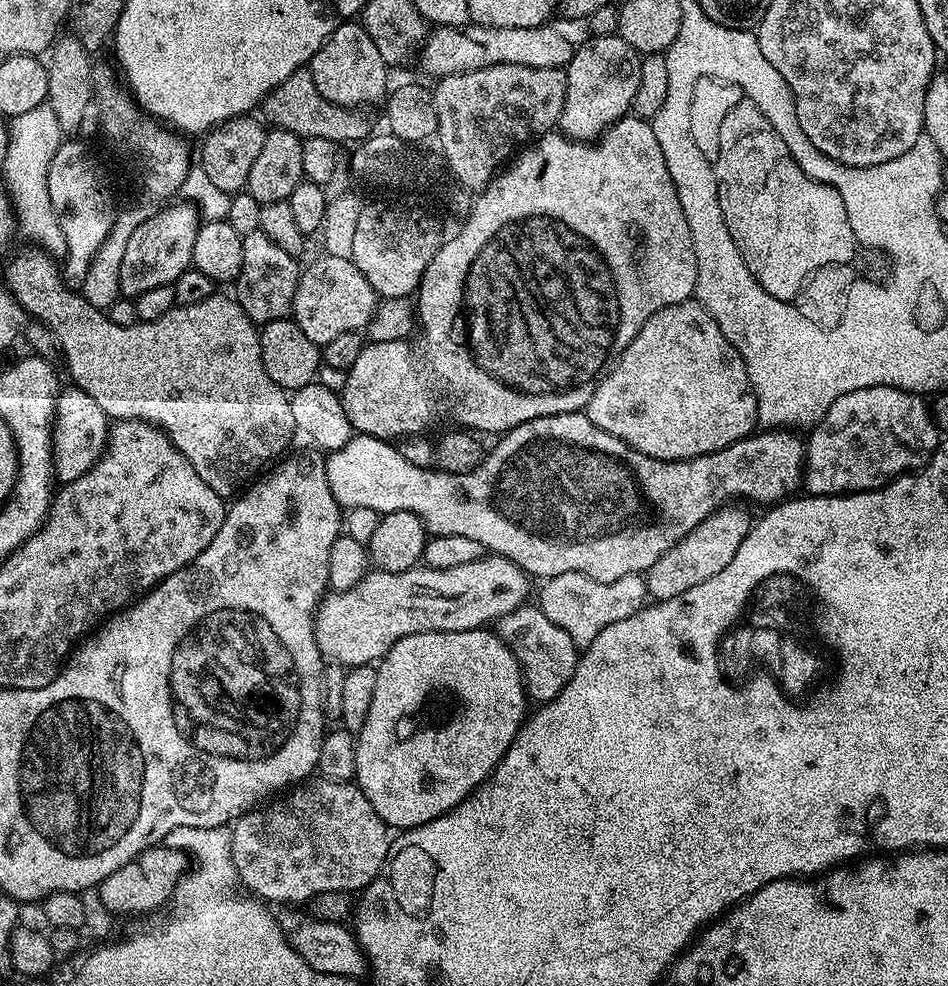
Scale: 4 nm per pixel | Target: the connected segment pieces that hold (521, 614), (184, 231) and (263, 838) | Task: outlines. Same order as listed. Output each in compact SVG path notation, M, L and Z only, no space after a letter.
M524 603L518 610L506 614L498 622L498 634L510 646L514 658L520 663L520 671L524 674L524 687L531 699L536 702L547 702L558 698L570 682L576 669L578 649L576 644L562 630L562 626L554 626L546 614L542 614L539 606Z
M179 202L180 204L169 203L167 206L169 208L164 208L161 210L153 211L152 217L148 221L144 222L142 226L138 227L138 230L130 237L130 242L126 245L126 252L122 257L122 264L120 270L120 288L119 295L124 298L135 298L146 294L146 290L154 290L154 286L166 286L167 284L173 285L176 279L183 274L184 271L192 268L192 255L194 254L194 238L196 237L196 229L198 227L198 212L191 203L188 202Z
M314 778L283 796L286 797L245 812L231 827L231 856L243 887L245 884L249 893L267 903L278 904L306 904L318 894L351 893L367 888L379 875L392 838L387 824L359 788L350 782Z

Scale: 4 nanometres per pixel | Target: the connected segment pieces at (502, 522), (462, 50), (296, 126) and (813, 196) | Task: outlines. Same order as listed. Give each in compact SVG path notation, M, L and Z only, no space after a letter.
M563 412L557 416L543 416L534 418L530 422L522 422L517 428L503 433L500 440L480 461L480 465L466 474L450 474L435 470L433 467L419 468L402 458L399 447L395 443L378 440L373 436L354 434L346 442L344 448L334 449L327 453L324 460L326 478L330 482L330 494L341 506L341 509L349 510L356 507L365 507L376 513L409 512L414 514L424 524L425 529L432 536L445 536L446 534L462 534L465 538L474 538L474 542L482 542L482 546L492 554L504 556L510 562L514 562L528 573L529 577L547 578L558 574L586 574L598 582L614 582L618 578L644 574L654 566L654 562L662 558L680 540L688 534L715 510L723 508L729 502L744 502L749 500L752 504L764 504L771 506L781 503L793 495L795 488L801 487L804 479L804 453L806 444L803 439L796 437L792 430L760 430L750 436L743 436L738 442L726 446L721 452L711 452L705 456L696 456L693 460L659 460L650 458L638 450L634 450L626 442L614 438L614 434L606 434L583 412Z
M468 22L463 27L433 27L418 49L418 61L432 78L447 78L459 72L489 68L499 64L517 64L527 68L567 69L572 60L571 44L553 26L539 28L484 28Z
M307 67L299 68L297 72L290 74L290 78L282 82L282 86L278 86L264 99L263 112L265 116L263 119L272 128L290 130L301 138L330 138L330 142L334 142L337 146L363 142L374 132L372 120L367 116L364 108L338 106L322 98L318 86L314 86L314 78Z
M747 98L739 100L734 106L734 110L730 110L730 114L726 114L726 119L722 121L722 130L718 138L718 158L714 161L714 171L716 174L716 189L718 190L718 206L722 210L726 230L730 234L738 254L742 254L742 262L746 262L746 270L750 270L750 274L756 279L758 286L762 286L762 290L766 290L766 294L770 294L770 298L789 302L795 301L803 293L808 272L824 271L826 256L823 256L820 252L832 254L837 250L843 250L847 244L853 244L856 241L854 230L850 230L850 218L846 214L846 202L842 202L842 194L838 194L838 190L831 188L828 184L811 180L804 173L798 166L796 159L790 154L786 142L782 142L782 138L778 138L778 134L770 126L770 122L764 117L762 110L758 110L758 106L753 100Z

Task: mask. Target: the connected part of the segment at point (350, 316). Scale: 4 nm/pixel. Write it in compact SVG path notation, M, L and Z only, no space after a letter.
M320 254L309 268L300 273L298 290L294 294L292 316L297 326L317 346L323 346L343 332L367 329L378 307L378 295L354 261L346 257Z

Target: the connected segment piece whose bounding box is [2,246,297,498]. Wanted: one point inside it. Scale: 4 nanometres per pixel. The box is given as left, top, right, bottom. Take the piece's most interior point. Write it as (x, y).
(196, 373)

